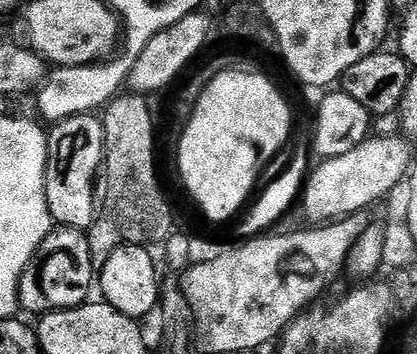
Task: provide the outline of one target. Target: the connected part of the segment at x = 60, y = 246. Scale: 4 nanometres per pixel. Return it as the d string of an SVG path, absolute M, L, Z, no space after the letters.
M54 228L43 239L31 263L23 271L17 300L22 310L44 315L76 309L90 300L89 288L95 285L95 266L89 256L89 238L80 229Z

